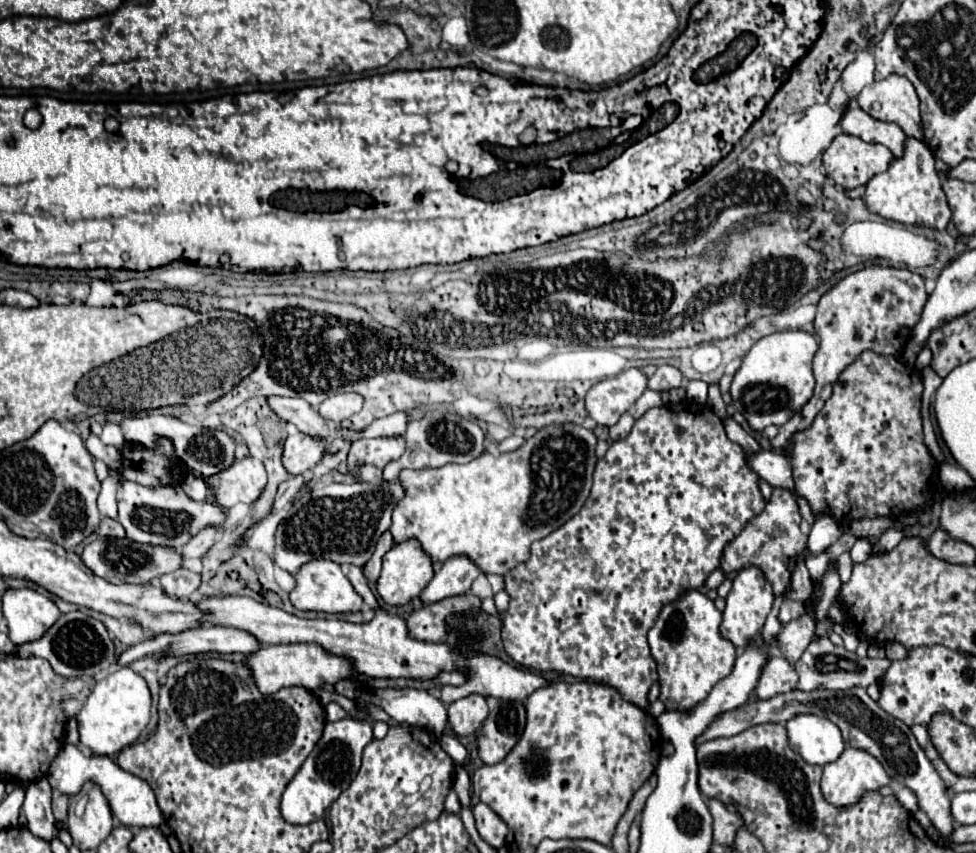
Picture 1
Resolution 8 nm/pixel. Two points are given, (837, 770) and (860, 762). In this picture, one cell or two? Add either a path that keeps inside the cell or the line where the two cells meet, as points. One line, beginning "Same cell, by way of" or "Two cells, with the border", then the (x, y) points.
Same cell, by way of (845, 758)

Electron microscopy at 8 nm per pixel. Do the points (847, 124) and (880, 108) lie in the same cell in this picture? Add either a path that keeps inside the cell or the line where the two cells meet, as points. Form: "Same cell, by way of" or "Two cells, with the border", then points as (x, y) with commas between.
Two cells, with the border (855, 105), (860, 106), (868, 115), (878, 119), (878, 121), (899, 125), (907, 137)

